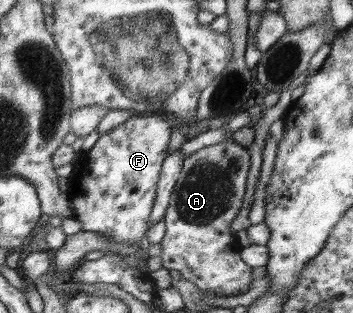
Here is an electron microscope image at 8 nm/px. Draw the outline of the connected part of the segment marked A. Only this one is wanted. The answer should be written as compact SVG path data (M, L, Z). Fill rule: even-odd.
M231 139L202 147L184 159L163 216L165 235L159 256L164 268L178 270L182 278L202 291L241 295L253 283L252 267L241 259L241 246L230 230L230 224L242 209L250 165L249 150Z

